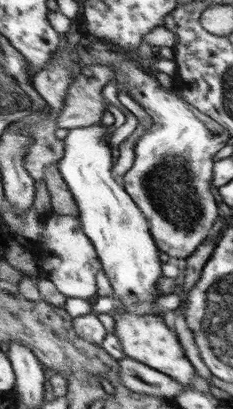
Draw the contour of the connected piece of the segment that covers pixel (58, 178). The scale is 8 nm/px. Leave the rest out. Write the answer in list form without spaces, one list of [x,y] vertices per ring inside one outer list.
[[[58,163],[50,165],[45,176],[47,188],[52,196],[52,211],[62,215],[82,216],[76,196],[66,182]]]

